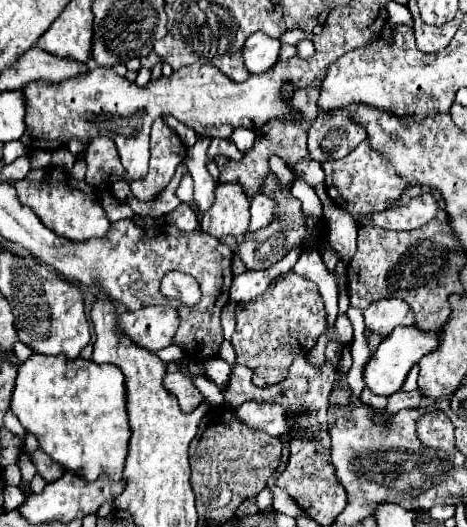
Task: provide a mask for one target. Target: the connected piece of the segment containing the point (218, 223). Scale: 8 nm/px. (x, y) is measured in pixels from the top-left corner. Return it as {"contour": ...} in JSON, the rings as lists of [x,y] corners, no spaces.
{"contour":[[[217,184],[215,204],[203,214],[201,230],[215,236],[245,236],[249,226],[249,198],[239,184]]]}

